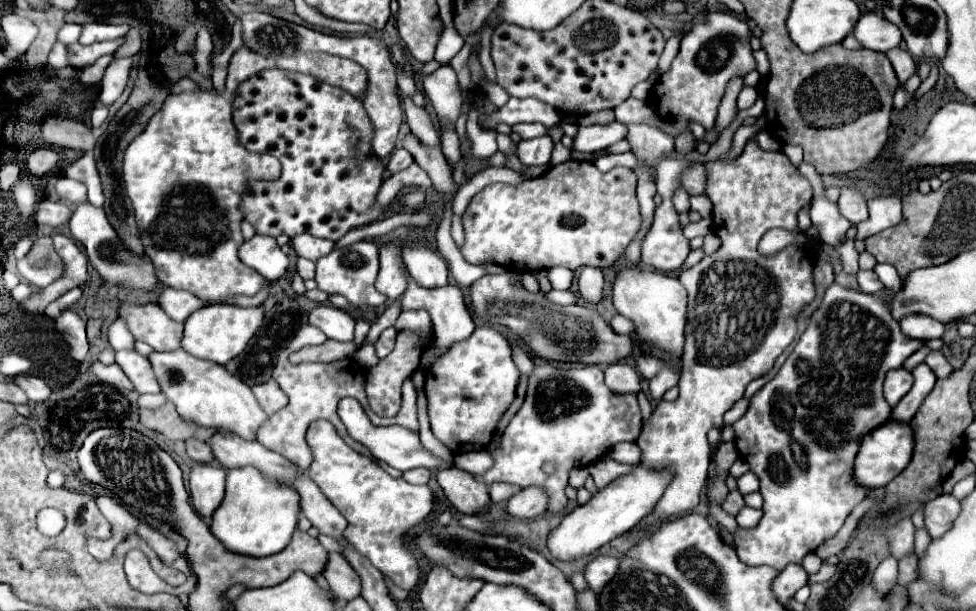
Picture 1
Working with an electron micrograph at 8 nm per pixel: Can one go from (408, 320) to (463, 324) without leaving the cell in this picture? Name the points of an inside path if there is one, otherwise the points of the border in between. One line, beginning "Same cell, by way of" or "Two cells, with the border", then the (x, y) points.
Two cells, with the border (402, 311), (423, 309), (428, 312), (428, 315), (430, 315), (433, 323), (434, 332), (433, 340), (431, 340), (430, 342)

